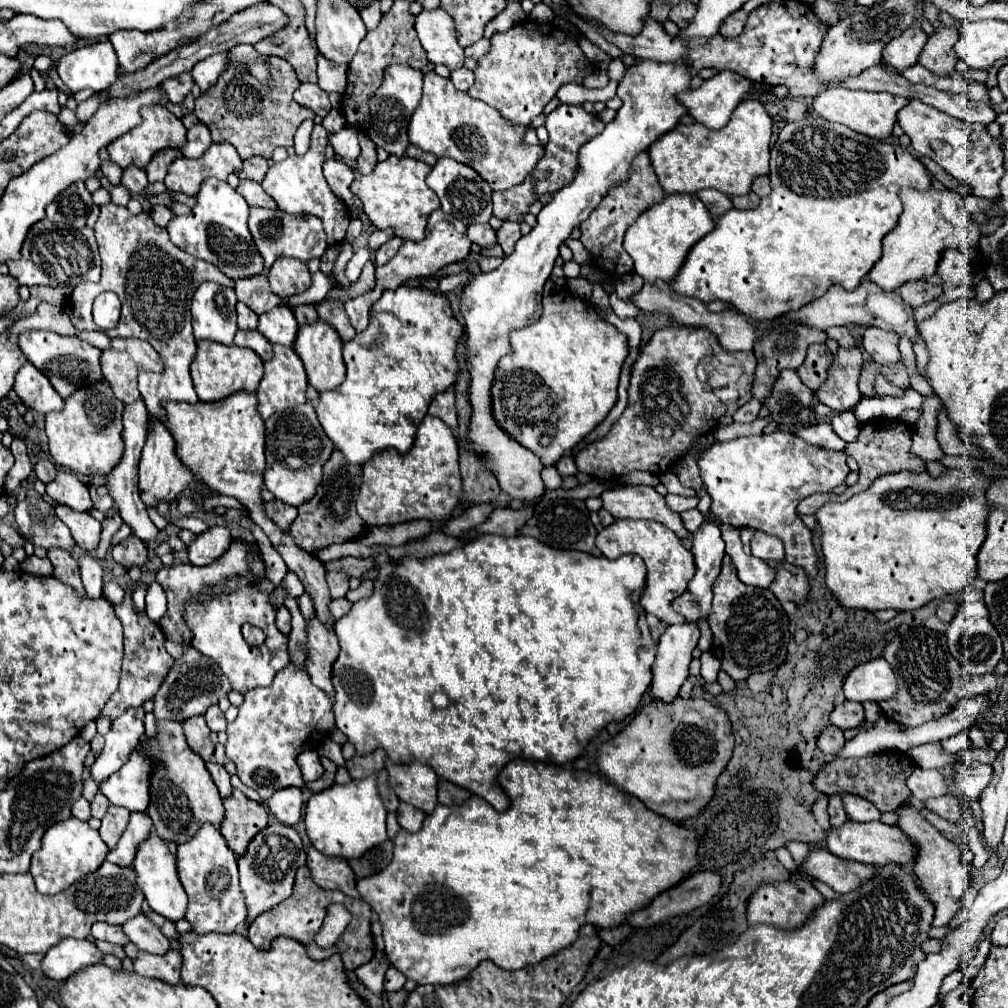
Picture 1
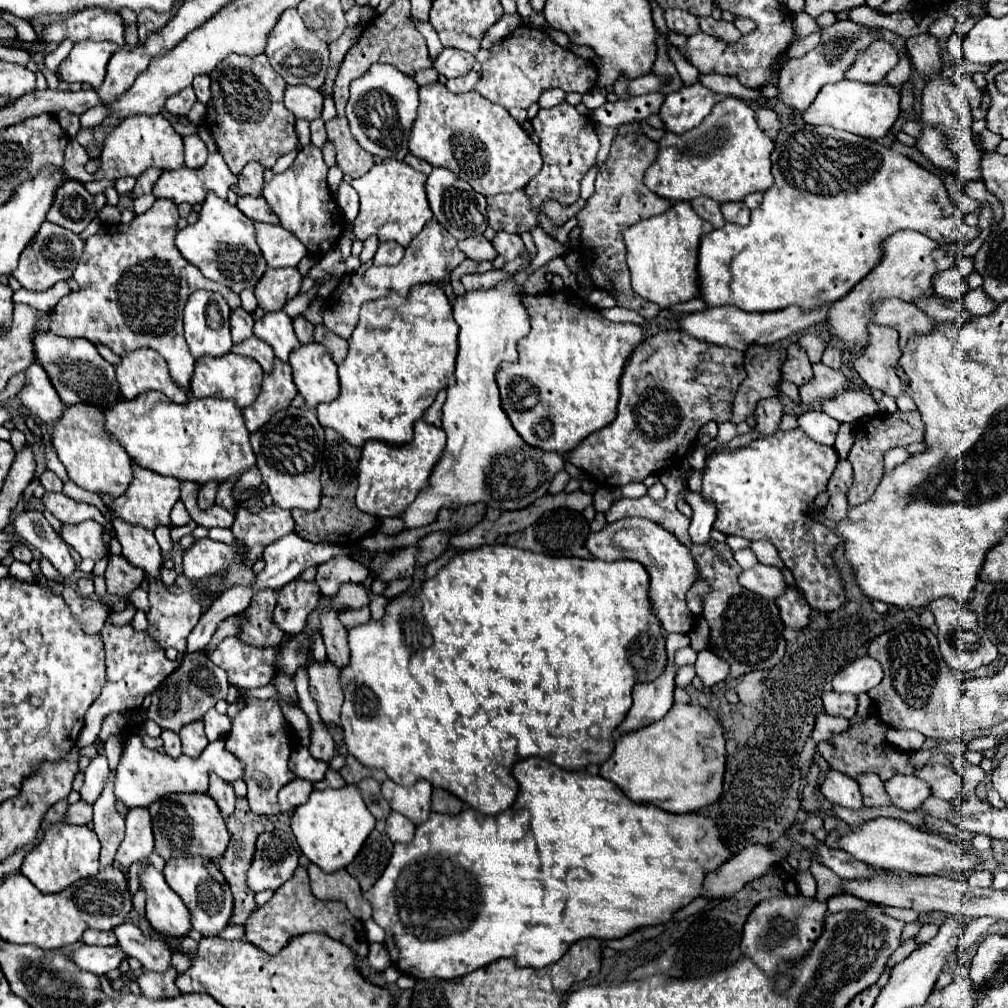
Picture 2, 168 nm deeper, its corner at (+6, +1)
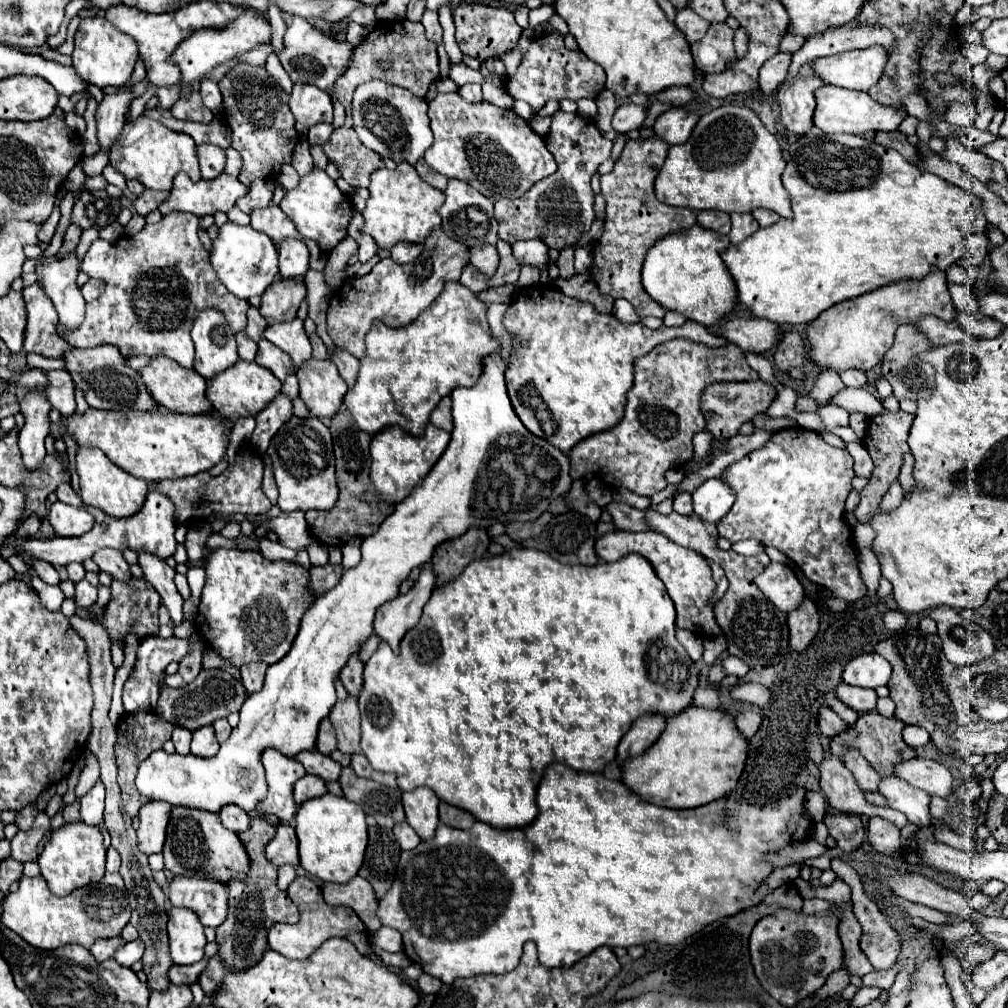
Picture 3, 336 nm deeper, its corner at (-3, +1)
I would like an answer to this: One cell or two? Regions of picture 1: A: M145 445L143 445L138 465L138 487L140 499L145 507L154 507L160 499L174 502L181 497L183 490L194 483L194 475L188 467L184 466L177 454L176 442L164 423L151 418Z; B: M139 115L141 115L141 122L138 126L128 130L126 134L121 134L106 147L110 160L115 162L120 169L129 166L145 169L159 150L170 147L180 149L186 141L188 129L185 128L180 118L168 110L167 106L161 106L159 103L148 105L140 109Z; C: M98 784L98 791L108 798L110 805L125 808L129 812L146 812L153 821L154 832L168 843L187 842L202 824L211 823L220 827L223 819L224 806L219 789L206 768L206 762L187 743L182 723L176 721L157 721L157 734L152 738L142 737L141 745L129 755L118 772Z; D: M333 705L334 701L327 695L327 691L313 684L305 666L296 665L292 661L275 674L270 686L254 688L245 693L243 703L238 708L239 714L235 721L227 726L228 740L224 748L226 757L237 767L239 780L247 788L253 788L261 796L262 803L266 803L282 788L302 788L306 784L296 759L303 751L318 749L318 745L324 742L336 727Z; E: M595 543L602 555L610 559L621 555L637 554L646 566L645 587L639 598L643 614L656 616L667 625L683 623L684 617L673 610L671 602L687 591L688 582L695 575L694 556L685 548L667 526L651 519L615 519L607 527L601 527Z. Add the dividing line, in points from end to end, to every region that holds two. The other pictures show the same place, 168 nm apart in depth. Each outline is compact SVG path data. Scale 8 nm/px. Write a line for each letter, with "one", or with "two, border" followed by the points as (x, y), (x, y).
A: one
B: one
C: two, border (141, 744), (141, 747), (153, 761), (149, 775), (149, 800), (146, 811)
D: one
E: one

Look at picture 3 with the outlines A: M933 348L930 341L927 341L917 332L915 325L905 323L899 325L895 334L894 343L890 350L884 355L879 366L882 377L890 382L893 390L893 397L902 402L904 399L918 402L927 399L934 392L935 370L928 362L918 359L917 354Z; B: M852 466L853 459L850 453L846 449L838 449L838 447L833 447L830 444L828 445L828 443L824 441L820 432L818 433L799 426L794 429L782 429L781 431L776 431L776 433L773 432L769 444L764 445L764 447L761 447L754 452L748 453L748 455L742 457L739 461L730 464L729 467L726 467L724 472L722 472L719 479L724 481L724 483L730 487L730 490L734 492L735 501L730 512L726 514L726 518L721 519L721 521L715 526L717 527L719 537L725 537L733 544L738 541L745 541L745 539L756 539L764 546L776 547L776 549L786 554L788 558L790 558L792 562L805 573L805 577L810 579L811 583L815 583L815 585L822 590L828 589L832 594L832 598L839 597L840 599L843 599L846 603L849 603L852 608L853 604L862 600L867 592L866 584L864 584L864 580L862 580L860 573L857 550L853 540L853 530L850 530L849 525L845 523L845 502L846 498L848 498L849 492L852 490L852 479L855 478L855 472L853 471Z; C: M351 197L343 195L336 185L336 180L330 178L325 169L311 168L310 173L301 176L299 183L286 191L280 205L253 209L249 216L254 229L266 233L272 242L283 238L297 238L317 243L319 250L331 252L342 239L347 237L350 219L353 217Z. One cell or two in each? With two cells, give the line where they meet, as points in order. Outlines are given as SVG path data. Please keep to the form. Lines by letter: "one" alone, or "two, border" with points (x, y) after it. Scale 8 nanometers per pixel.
A: one
B: one
C: two, border (279, 205), (279, 208), (293, 223), (303, 239)

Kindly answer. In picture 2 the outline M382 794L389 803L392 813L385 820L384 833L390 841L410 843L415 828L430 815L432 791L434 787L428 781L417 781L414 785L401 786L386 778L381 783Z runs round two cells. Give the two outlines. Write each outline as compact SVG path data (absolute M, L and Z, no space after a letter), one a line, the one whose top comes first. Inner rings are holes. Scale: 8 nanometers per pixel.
M386 778L381 783L382 794L392 811L401 813L416 826L422 824L430 815L432 791L428 781L417 781L414 785L401 786Z
M392 811L385 820L384 833L387 834L390 841L397 843L410 843L415 833L416 825L409 821L407 817Z

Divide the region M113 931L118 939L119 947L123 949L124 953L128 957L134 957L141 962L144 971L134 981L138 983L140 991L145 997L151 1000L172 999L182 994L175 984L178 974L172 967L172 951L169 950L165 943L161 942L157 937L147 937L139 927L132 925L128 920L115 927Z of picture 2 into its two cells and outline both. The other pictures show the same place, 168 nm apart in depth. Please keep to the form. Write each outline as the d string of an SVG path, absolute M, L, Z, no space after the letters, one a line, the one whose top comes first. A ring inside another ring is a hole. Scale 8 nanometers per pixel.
M128 920L113 929L124 953L141 962L142 969L163 973L172 967L172 951L159 938L147 937Z
M174 967L163 973L144 970L134 981L138 983L142 994L151 1000L172 999L182 994L175 984L177 976Z

